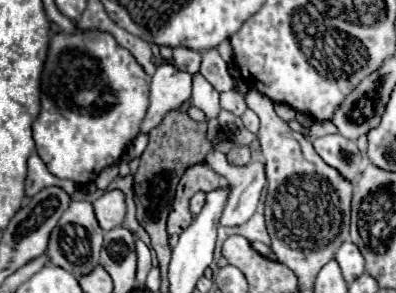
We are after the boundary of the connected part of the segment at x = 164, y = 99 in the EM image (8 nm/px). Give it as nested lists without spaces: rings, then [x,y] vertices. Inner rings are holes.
[[[163,63],[157,67],[155,75],[151,77],[151,93],[149,93],[151,105],[149,105],[149,111],[145,115],[145,121],[141,123],[141,133],[149,133],[153,127],[157,127],[163,121],[163,115],[167,115],[173,109],[179,109],[191,97],[191,77],[193,75],[179,71],[171,63]]]

